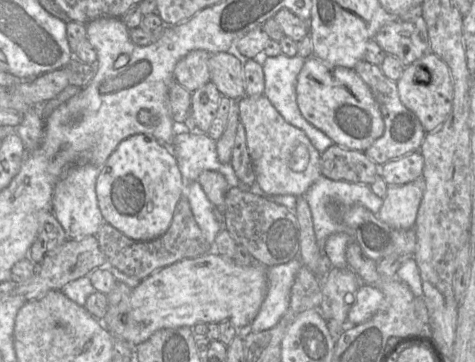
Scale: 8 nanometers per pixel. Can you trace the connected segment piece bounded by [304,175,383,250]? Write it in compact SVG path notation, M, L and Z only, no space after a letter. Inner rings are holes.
M321 175L309 187L304 196L311 211L314 233L318 246L321 250L323 249L327 238L332 234L343 232L351 236L352 239L354 239L353 230L346 226L338 216L338 210L340 208L359 204L366 207L374 215L377 215L383 203L383 199L375 195L367 184L359 184L347 181L335 181L323 175Z

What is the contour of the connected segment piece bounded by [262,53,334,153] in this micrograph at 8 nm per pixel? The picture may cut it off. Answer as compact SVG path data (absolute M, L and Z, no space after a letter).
M298 55L262 57L264 95L289 124L304 131L312 145L323 153L334 142L301 114L296 100L297 77L305 63Z

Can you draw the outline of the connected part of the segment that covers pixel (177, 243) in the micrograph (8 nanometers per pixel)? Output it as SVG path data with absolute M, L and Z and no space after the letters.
M181 197L174 210L168 230L160 237L149 241L136 241L105 222L95 235L99 247L107 259L107 266L113 266L128 276L144 280L155 271L183 259L203 256L212 251L196 223L186 198Z

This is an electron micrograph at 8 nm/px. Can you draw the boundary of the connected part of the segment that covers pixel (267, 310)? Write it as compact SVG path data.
M299 258L265 268L267 291L261 307L248 326L238 329L243 339L249 333L258 333L276 326L287 310L291 287L297 271L303 264Z

